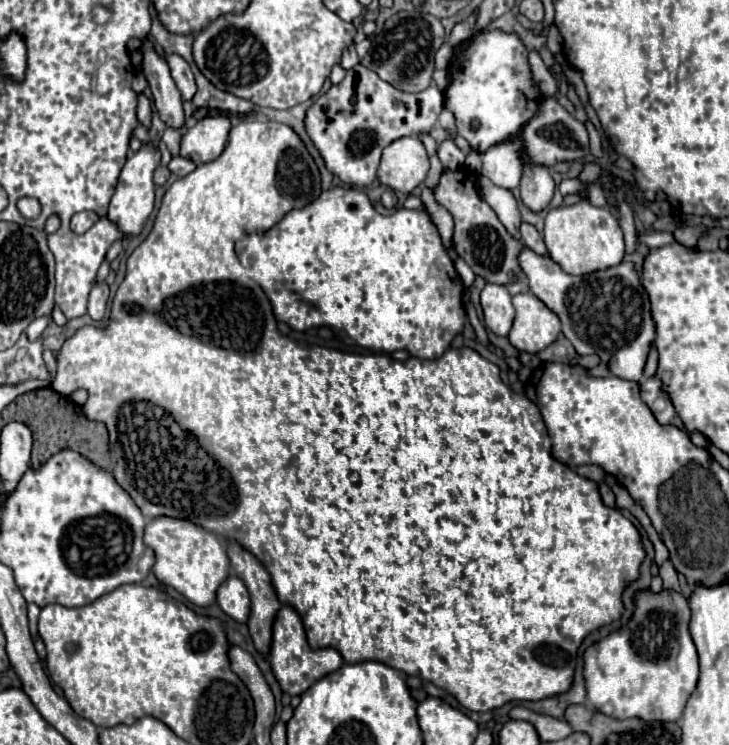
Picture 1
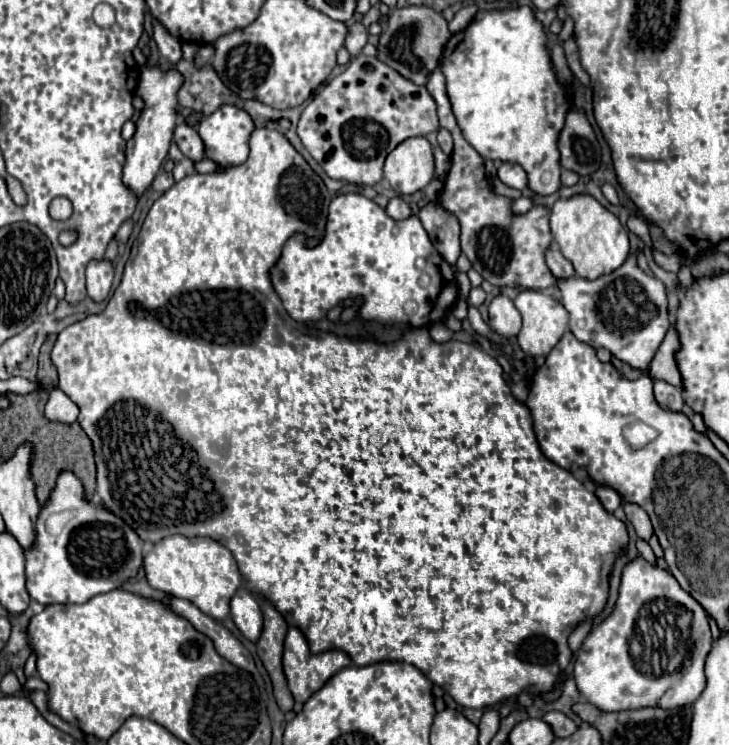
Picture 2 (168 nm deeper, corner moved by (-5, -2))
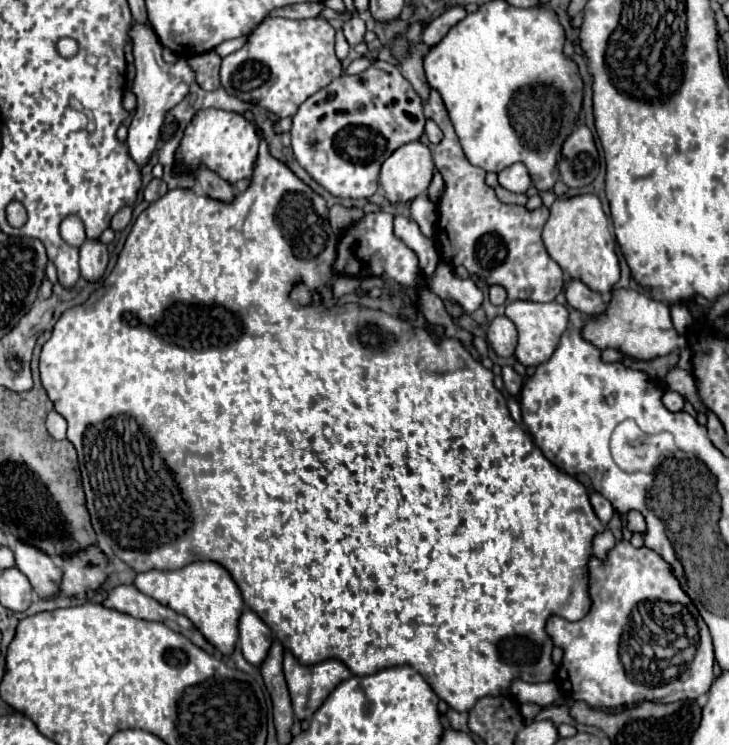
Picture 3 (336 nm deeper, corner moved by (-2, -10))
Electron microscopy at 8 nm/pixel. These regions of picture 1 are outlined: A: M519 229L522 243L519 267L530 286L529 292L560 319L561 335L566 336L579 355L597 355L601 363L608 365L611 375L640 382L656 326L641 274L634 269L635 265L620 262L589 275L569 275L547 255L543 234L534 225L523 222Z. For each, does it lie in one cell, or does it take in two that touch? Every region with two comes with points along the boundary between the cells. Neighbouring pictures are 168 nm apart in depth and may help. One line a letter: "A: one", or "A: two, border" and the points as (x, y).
A: two, border (522, 245), (525, 244), (535, 252), (546, 255)

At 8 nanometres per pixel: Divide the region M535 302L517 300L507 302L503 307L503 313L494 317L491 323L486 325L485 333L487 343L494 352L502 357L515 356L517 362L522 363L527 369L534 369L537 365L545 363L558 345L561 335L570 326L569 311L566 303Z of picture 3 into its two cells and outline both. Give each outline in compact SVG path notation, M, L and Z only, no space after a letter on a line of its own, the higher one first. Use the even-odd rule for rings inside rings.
M517 300L507 302L503 307L503 312L516 325L517 345L514 356L517 362L522 363L527 369L534 369L537 365L545 363L558 345L561 335L570 326L569 311L566 303L555 302L535 302L527 300Z
M504 312L494 317L485 328L487 343L497 355L505 358L514 354L517 345L517 329Z

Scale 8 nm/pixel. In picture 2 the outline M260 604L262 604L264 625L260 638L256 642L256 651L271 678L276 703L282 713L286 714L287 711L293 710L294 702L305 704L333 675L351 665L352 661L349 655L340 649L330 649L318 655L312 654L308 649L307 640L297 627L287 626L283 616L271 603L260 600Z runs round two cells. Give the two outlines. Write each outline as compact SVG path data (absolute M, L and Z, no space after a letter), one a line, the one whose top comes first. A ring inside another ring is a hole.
M260 600L260 604L262 604L264 625L260 638L256 642L256 651L271 678L276 703L282 713L286 714L287 711L293 710L294 706L294 697L288 687L282 665L284 640L290 627L271 603Z
M290 627L288 629L287 636L284 640L284 654L282 658L282 665L284 668L284 674L288 681L288 687L294 697L294 702L305 704L316 691L323 688L325 683L336 675L341 669L351 665L352 661L349 655L346 655L345 651L340 649L330 649L321 654L314 655L308 649L307 640L303 636L303 633L297 629L297 627Z

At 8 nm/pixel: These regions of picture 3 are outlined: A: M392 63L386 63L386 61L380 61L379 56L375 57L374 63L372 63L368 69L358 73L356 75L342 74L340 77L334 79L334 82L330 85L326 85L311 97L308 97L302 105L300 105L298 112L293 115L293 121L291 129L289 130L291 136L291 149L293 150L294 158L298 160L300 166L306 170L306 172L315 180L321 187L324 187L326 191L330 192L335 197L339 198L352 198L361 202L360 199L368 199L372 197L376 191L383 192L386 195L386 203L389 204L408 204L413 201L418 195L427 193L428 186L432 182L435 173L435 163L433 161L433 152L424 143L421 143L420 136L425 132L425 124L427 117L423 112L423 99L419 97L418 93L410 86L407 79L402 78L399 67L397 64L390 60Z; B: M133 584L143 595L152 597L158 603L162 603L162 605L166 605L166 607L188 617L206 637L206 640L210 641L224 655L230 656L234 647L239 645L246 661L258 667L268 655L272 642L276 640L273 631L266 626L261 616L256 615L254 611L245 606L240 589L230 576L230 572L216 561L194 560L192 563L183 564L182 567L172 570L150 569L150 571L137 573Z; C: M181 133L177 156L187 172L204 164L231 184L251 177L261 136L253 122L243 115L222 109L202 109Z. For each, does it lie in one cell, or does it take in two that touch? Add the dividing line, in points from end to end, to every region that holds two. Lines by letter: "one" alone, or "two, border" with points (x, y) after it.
A: two, border (419, 140), (412, 140), (402, 144), (381, 164), (378, 174), (378, 187), (380, 190)
B: two, border (246, 607), (238, 616), (238, 644)
C: one

